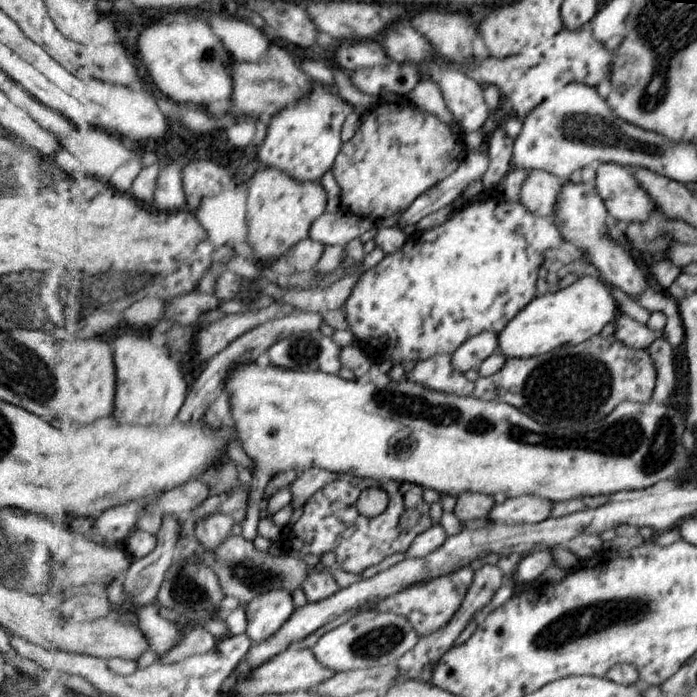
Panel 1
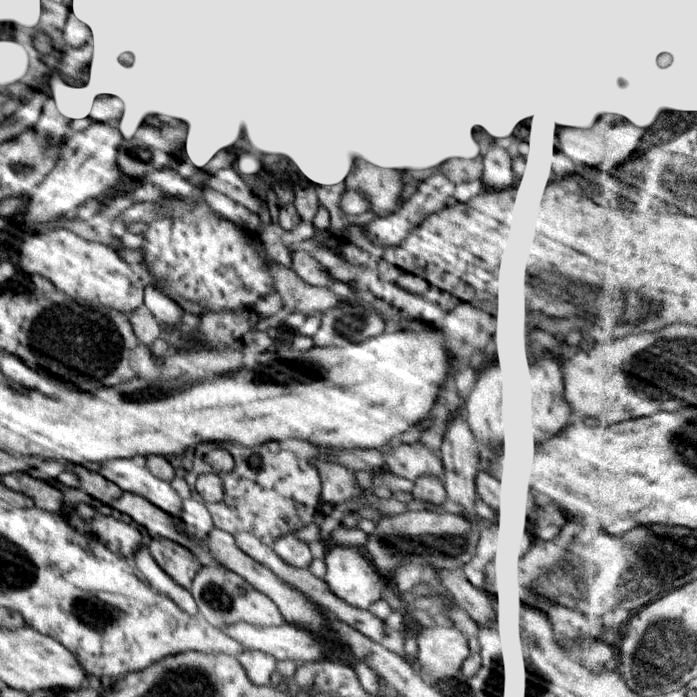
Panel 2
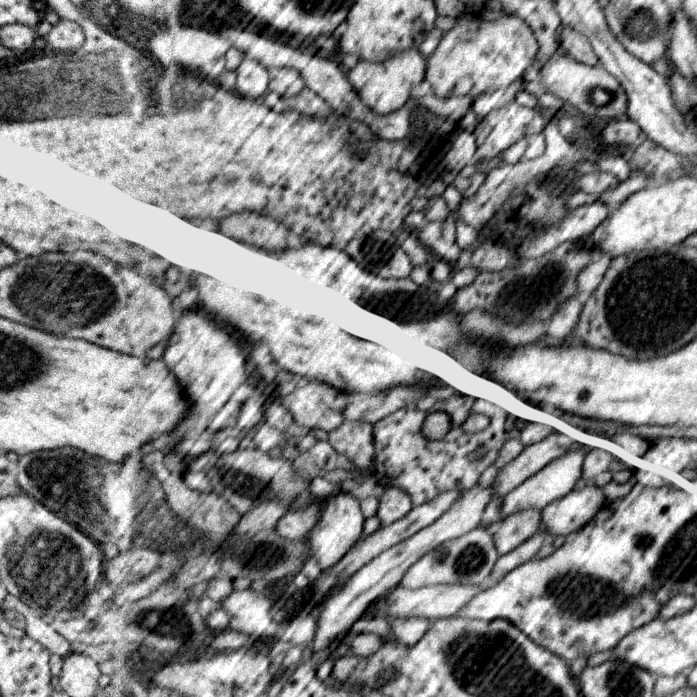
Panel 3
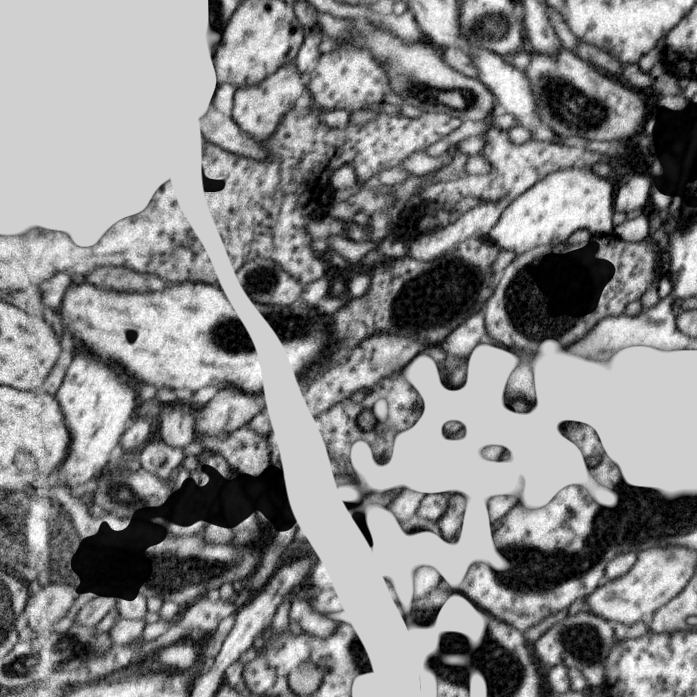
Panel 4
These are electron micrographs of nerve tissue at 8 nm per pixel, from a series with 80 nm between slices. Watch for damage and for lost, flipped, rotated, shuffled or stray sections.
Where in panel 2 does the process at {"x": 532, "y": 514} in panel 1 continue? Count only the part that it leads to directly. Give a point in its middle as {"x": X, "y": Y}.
{"x": 123, "y": 474}

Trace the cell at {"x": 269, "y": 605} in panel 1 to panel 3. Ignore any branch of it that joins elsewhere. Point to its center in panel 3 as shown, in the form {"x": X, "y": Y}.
{"x": 341, "y": 529}

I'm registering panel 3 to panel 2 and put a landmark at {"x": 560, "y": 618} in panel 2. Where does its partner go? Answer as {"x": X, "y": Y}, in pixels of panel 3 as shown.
{"x": 154, "y": 554}

